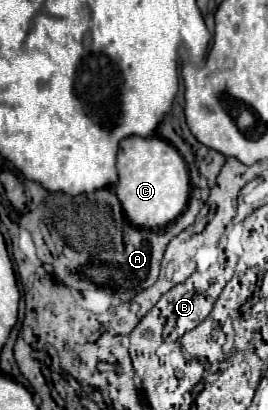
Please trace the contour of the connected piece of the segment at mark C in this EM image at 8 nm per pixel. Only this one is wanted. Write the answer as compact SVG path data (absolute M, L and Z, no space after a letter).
M130 136L120 144L116 168L118 184L114 186L114 192L124 208L126 218L136 228L160 230L172 224L186 210L190 196L190 176L184 158L170 142L158 136L152 138Z

